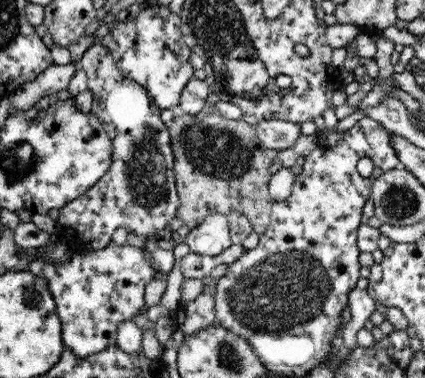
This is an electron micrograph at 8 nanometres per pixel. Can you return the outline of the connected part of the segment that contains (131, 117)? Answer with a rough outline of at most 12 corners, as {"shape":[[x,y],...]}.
{"shape":[[92,45],[78,63],[111,166],[59,209],[58,232],[105,248],[179,208],[161,108]]}

